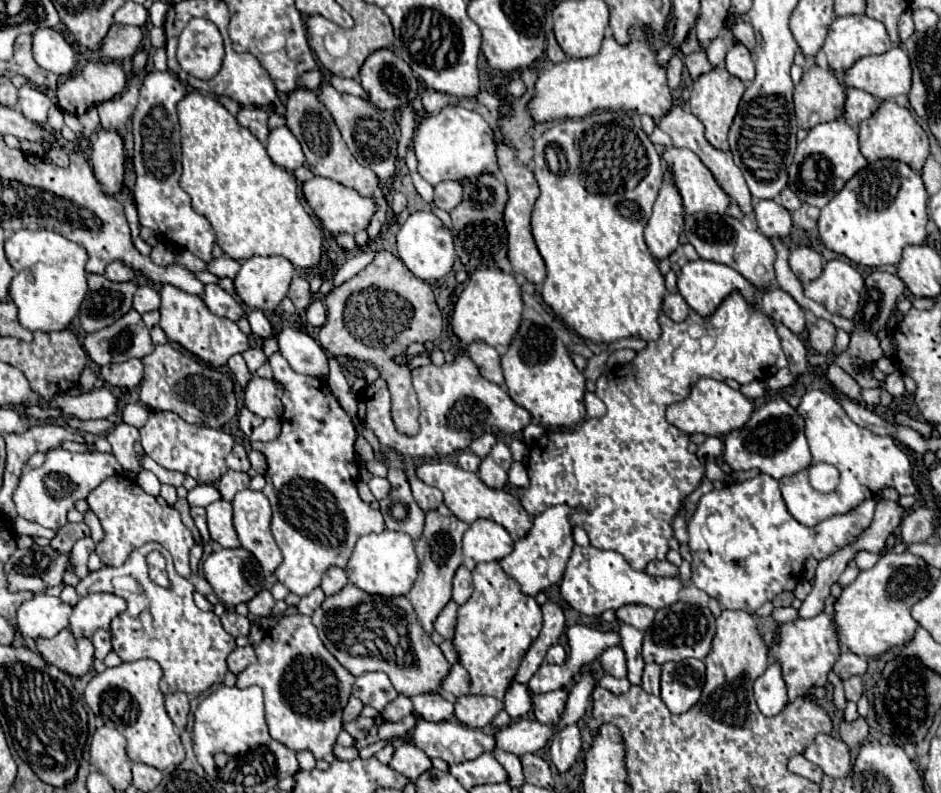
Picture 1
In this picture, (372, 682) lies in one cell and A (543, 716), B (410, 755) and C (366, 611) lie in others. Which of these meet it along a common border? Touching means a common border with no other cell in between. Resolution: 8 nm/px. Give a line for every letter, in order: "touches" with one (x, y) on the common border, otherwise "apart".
A: apart
B: apart
C: touches (387, 677)

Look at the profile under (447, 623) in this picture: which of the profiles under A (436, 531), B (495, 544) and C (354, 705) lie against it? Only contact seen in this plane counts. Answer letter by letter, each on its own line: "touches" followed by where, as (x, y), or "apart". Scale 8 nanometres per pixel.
A: touches (439, 613)
B: apart
C: apart

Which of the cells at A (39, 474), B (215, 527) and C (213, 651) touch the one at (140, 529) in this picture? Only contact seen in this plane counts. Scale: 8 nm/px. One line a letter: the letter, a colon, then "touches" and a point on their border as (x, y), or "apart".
A: touches (102, 481)
B: apart
C: touches (135, 549)

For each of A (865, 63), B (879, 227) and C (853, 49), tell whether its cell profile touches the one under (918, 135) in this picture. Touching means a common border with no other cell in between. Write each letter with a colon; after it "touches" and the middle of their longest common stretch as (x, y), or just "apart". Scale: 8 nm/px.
A: touches (888, 99)
B: touches (898, 160)
C: apart

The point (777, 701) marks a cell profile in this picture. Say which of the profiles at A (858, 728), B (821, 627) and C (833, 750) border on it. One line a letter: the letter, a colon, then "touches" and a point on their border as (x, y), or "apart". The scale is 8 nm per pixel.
A: apart
B: touches (783, 679)
C: apart

